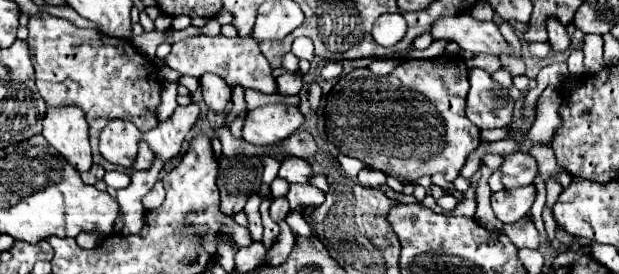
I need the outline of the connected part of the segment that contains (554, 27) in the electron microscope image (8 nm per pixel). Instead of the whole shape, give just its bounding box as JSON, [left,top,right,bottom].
[546,18,570,52]

